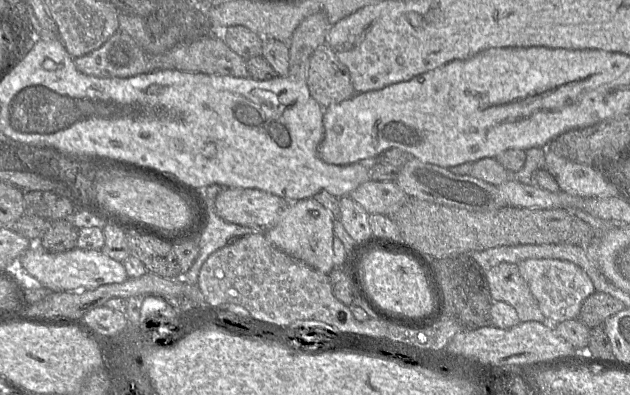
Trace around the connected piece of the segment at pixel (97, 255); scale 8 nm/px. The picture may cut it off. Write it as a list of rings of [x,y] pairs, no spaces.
[[[34,245],[19,258],[24,269],[51,292],[93,290],[106,284],[122,283],[128,276],[123,263],[104,254],[101,250],[74,248],[51,253]]]

